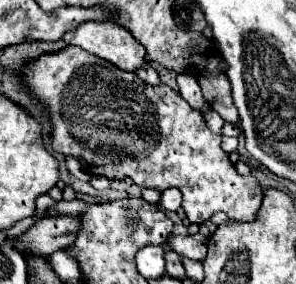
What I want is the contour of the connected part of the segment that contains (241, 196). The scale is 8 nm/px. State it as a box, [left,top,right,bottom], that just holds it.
[23,46,263,224]

